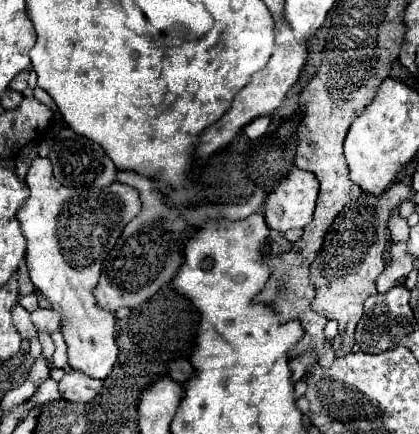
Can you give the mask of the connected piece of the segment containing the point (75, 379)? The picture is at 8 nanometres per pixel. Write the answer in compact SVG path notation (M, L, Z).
M68 370L60 380L60 394L68 402L90 402L102 388L102 380L88 378L78 370Z

